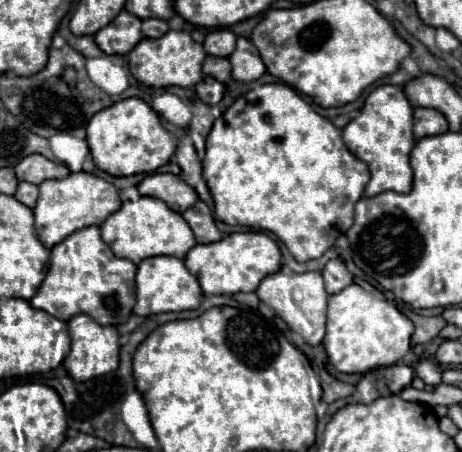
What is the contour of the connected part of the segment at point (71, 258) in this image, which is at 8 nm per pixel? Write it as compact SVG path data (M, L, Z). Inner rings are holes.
M84 227L52 247L50 269L30 303L34 309L42 309L60 321L86 313L100 325L120 325L126 323L136 303L134 275L136 265L116 257L100 239L98 227Z

